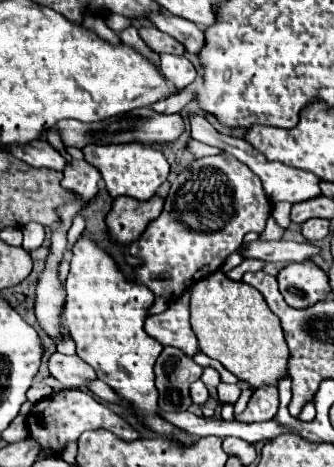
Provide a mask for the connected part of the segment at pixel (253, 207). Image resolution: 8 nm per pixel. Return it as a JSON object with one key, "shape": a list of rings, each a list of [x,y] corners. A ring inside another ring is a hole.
{"shape":[[[230,155],[194,159],[188,165],[188,169],[182,171],[172,181],[160,217],[154,219],[140,235],[140,239],[130,245],[130,255],[144,259],[144,265],[136,269],[136,283],[148,285],[156,295],[166,295],[170,299],[176,299],[178,295],[182,295],[182,291],[192,287],[196,281],[218,271],[224,265],[226,257],[232,255],[242,245],[246,233],[250,231],[262,233],[270,213],[272,213],[272,201],[266,197],[262,189],[262,181],[244,163],[238,163],[238,159]],[[164,271],[170,273],[170,279],[158,279],[158,275]]]}

